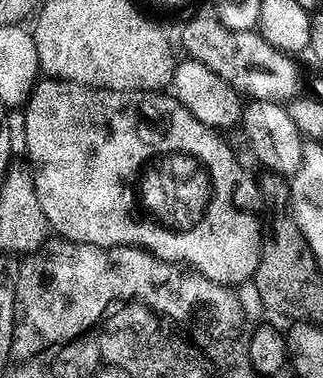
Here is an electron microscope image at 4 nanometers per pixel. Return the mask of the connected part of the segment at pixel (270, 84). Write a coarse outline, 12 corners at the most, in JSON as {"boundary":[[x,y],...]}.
{"boundary":[[214,16],[183,29],[190,60],[244,98],[300,96],[296,58]]}

